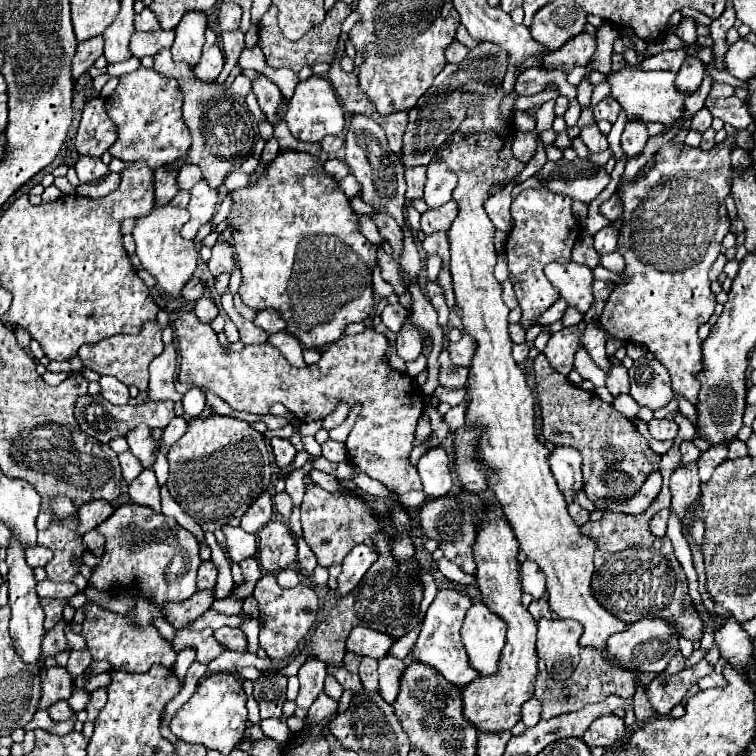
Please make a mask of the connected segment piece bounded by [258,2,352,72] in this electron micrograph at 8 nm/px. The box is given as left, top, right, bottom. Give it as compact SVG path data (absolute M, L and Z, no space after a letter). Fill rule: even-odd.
M336 2L322 24L318 26L312 26L310 32L306 32L300 40L292 42L292 40L286 40L284 34L282 34L278 21L278 9L275 6L270 7L270 10L264 14L264 18L260 20L258 24L258 32L260 32L260 48L266 56L266 64L272 66L272 68L290 68L294 72L300 72L304 66L314 66L316 62L332 62L334 58L334 48L338 44L338 38L340 38L340 26L344 22L344 18L352 12L350 4L344 4L344 2Z

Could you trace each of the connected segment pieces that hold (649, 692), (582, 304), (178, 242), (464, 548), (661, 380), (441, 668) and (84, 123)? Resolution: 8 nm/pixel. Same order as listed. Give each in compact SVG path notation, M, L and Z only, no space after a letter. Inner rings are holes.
M702 658L692 668L684 668L674 676L658 674L650 682L650 688L646 686L646 698L650 698L650 704L658 714L668 714L676 704L682 702L690 686L694 686L700 678L710 672L714 672L714 666L710 666L706 658Z
M550 262L544 266L544 274L554 284L554 288L560 292L560 298L568 302L568 306L576 308L578 312L586 314L588 308L592 306L592 270L588 266L568 262L568 264L558 264Z
M170 204L154 206L154 210L148 216L136 220L136 226L132 230L132 236L136 240L136 254L142 262L142 268L156 278L158 288L164 294L168 294L178 302L182 300L182 288L190 280L192 272L196 270L196 260L198 260L196 244L180 236L180 228L188 218L190 218L188 210L180 210Z
M460 490L456 496L446 494L442 498L432 498L428 502L424 502L418 510L420 516L420 528L422 534L428 540L436 540L440 542L438 548L444 552L444 556L458 564L466 574L474 574L476 570L476 562L474 562L474 542L478 536L478 526L482 522L482 518L486 518L488 514L488 504L486 500L482 500L482 496L474 494L474 492L466 492Z
M648 358L634 360L630 372L630 396L652 410L666 406L674 398L674 390L670 386L668 370L654 358L654 368Z
M440 588L434 602L430 604L430 608L426 612L418 642L414 644L410 654L404 658L404 662L410 664L412 658L418 658L420 662L434 666L448 682L454 682L458 686L468 686L468 682L478 678L478 672L470 666L470 662L466 658L466 650L462 646L460 635L464 614L471 605L472 598L468 596L466 590L462 590L462 588Z
M92 98L84 106L82 120L76 132L74 146L78 154L100 158L112 146L114 140L116 140L116 126L106 114L104 100Z

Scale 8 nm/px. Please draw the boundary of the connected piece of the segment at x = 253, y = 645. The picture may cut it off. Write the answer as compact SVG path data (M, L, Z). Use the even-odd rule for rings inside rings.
M251 618L250 623L243 623L240 627L245 633L248 641L248 652L256 654L259 649L259 623L256 618Z

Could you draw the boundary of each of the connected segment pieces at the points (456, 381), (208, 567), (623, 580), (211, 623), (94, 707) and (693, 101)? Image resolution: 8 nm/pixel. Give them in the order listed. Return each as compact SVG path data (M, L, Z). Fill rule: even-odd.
M442 350L440 358L440 386L446 386L446 388L464 388L466 386L466 380L468 380L468 370L462 368L462 366L454 366L448 358L448 352Z
M212 560L208 562L202 562L200 568L198 568L198 590L204 590L204 588L214 588L216 586L216 566Z
M680 411L674 421L678 424L678 434L674 439L674 446L660 460L660 474L664 478L664 484L656 500L650 504L650 508L642 514L618 514L604 510L604 516L600 520L586 522L580 530L582 534L588 534L596 542L596 552L594 552L596 570L592 578L592 590L602 608L606 608L616 618L622 618L626 624L650 616L662 618L670 622L670 626L674 626L682 636L694 642L702 638L704 626L696 616L694 604L688 596L688 580L684 568L674 556L670 538L668 536L658 538L648 530L652 516L662 508L670 508L668 480L680 462L678 446L685 439L692 440L696 433L692 423Z
M206 610L206 614L202 614L200 618L196 618L194 622L190 622L190 626L186 626L186 630L204 630L204 628L220 628L220 626L240 626L242 620L246 620L248 614L236 614L236 616L224 616L220 612L214 610Z
M98 688L98 690L94 690L92 692L92 700L88 702L88 706L86 706L86 712L88 712L88 720L90 722L94 722L94 718L98 716L98 712L104 708L104 704L106 704L106 688Z
M706 72L706 76L702 81L702 86L692 94L692 96L688 96L688 100L686 100L686 110L684 110L684 118L686 118L686 122L684 122L684 126L682 128L688 128L688 122L690 122L690 118L704 106L704 100L706 100L706 94L710 92L710 84L712 84L711 75Z

